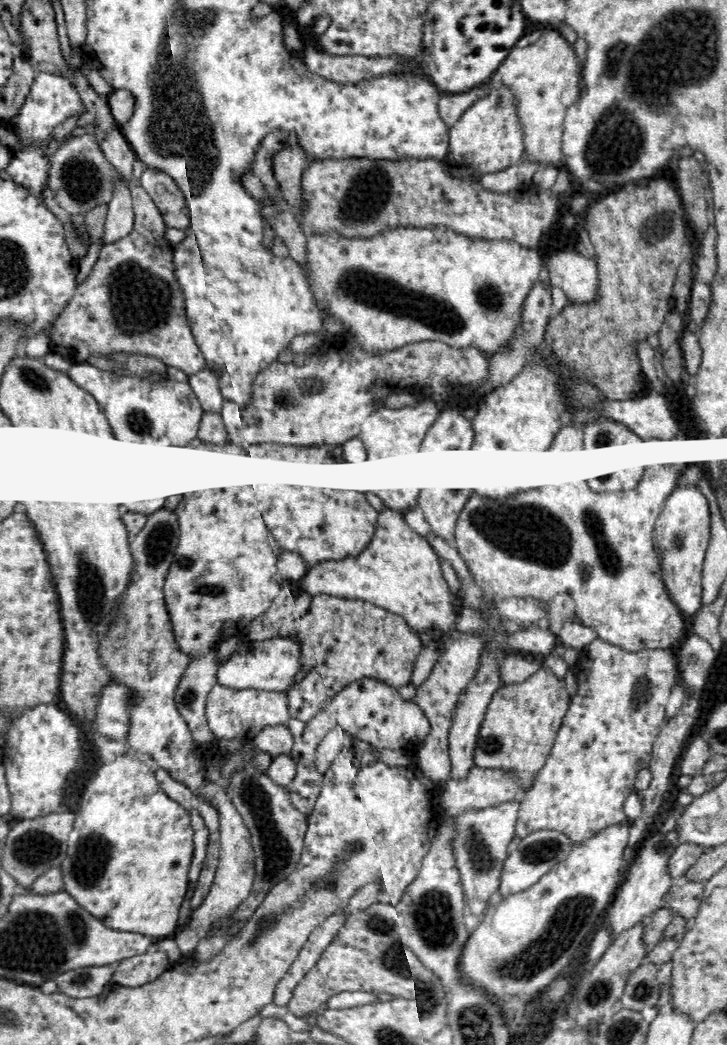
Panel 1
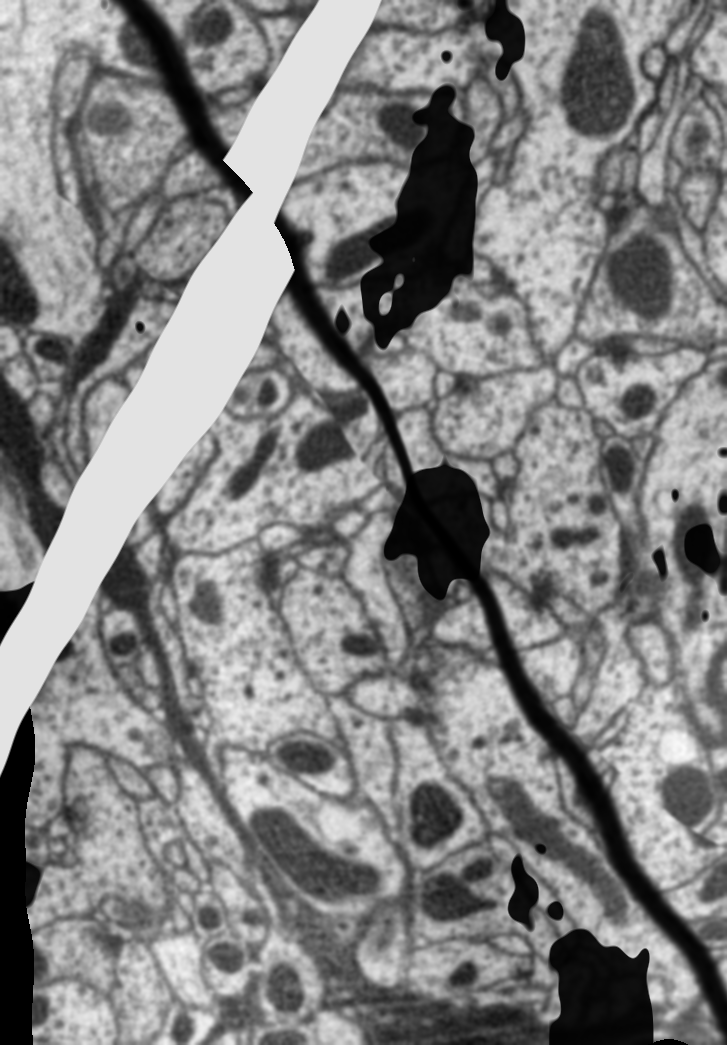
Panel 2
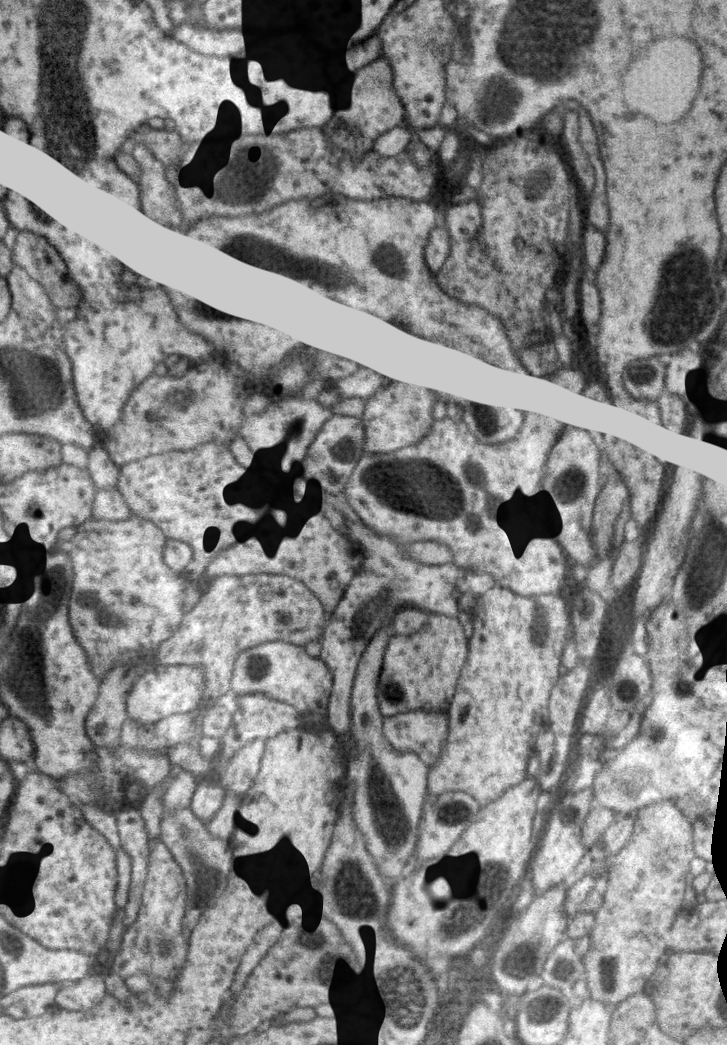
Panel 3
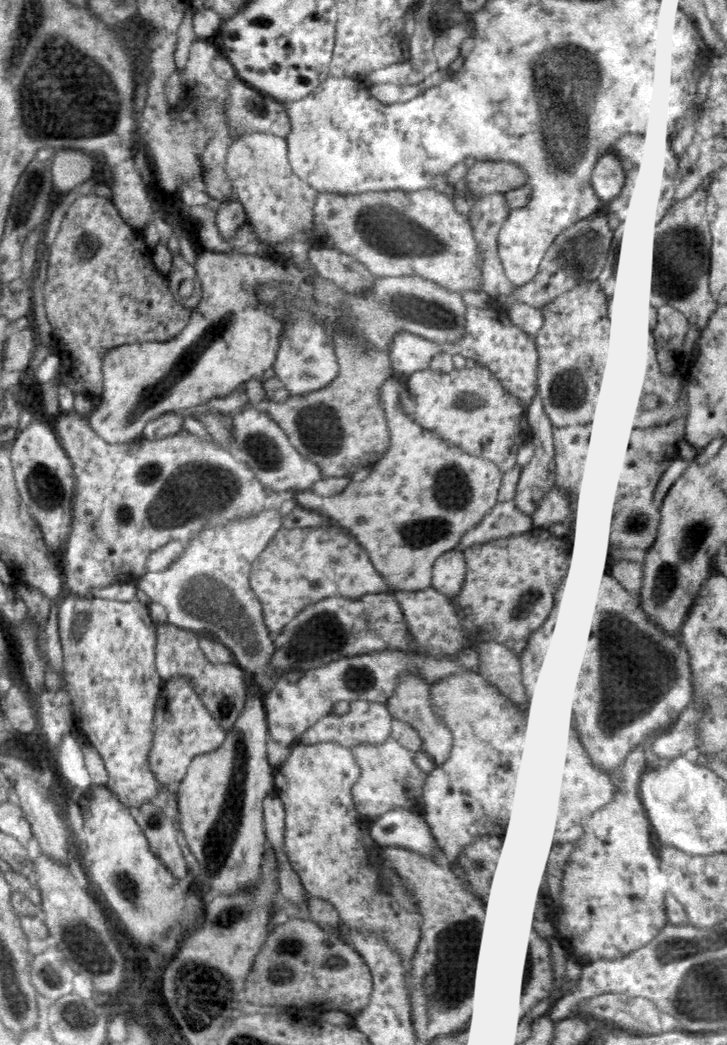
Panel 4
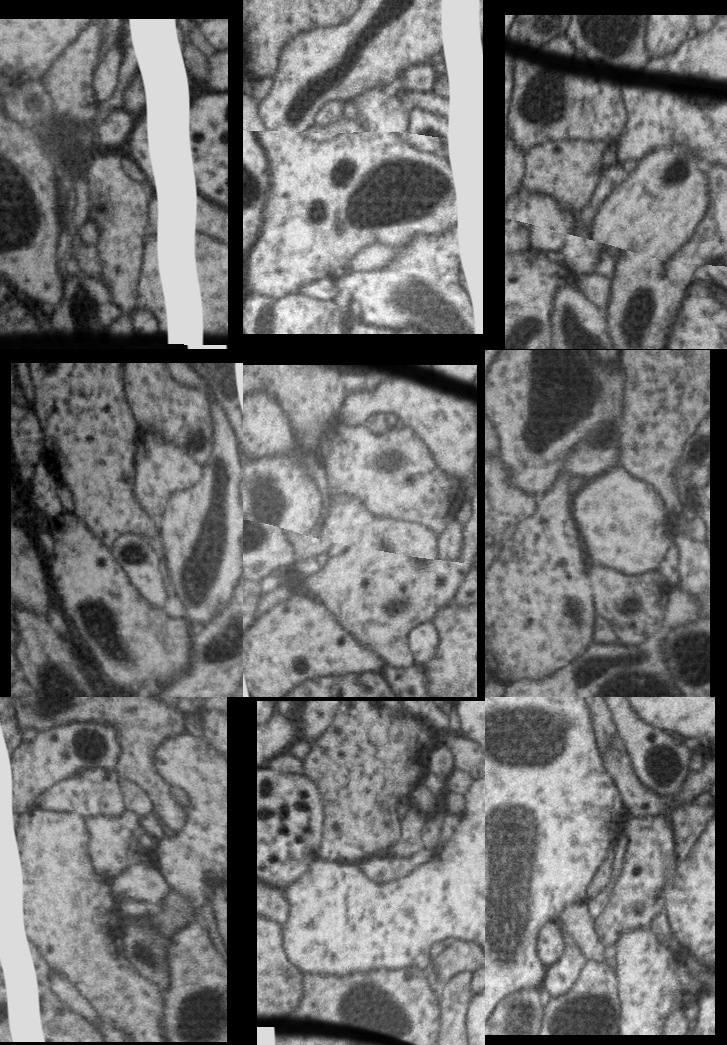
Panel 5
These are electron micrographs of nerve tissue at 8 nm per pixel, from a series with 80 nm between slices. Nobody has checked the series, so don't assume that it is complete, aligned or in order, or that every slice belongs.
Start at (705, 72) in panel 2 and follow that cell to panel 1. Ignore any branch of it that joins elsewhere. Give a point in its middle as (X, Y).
(51, 99)

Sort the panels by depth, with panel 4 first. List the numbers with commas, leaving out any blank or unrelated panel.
4, 5, 3, 1, 2

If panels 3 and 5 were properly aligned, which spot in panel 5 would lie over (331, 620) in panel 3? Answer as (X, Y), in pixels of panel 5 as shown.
(13, 701)

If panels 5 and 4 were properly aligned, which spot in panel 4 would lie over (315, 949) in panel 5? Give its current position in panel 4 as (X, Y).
(322, 164)

